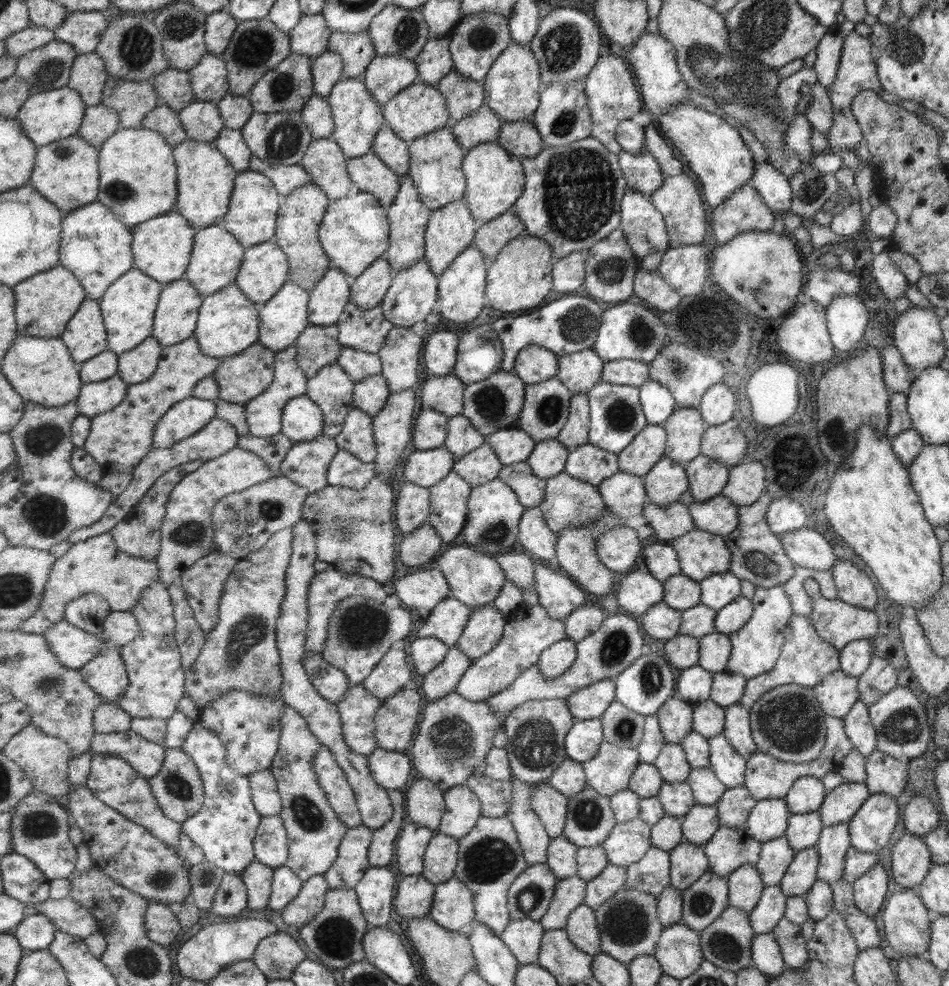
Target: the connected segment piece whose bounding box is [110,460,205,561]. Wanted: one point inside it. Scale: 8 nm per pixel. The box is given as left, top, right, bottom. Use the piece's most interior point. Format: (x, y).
(140, 534)

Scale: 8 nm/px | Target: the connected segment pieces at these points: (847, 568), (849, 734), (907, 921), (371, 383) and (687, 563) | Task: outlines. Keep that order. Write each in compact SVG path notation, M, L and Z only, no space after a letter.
M835 560L829 569L836 588L836 598L851 606L870 610L875 606L875 588L871 580L851 562Z
M857 699L842 718L845 736L861 756L875 749L875 730L870 725L868 707Z
M903 888L887 898L887 904L882 906L883 932L889 946L900 957L917 956L925 958L928 951L930 922L927 918L927 907L923 906L921 899L914 889Z
M382 374L370 376L354 386L354 406L367 414L378 415L391 393L389 382Z
M694 529L672 545L678 551L682 574L697 582L730 569L730 548L722 536Z

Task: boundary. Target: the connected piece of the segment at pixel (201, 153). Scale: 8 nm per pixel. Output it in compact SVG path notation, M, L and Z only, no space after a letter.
M188 139L174 148L174 156L178 163L179 196L173 211L182 214L197 230L215 226L217 218L224 218L230 209L239 172L212 143Z

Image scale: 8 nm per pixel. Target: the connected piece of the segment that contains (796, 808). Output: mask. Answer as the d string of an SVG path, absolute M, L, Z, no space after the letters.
M812 777L797 778L782 798L787 810L793 814L805 814L816 811L823 802L826 791L821 780Z

